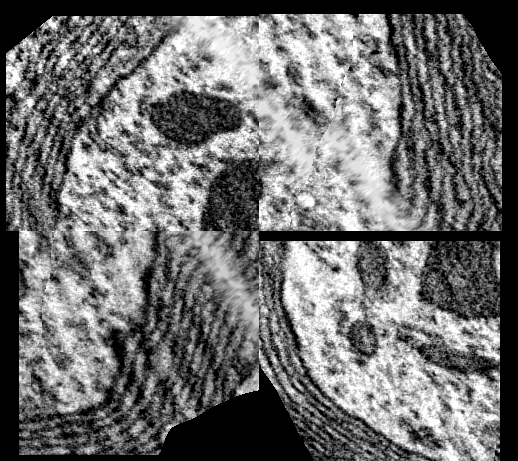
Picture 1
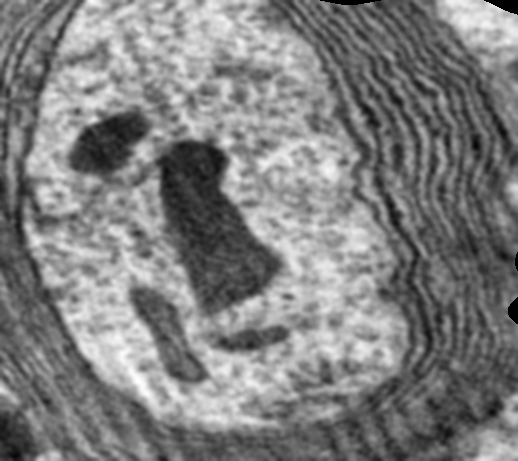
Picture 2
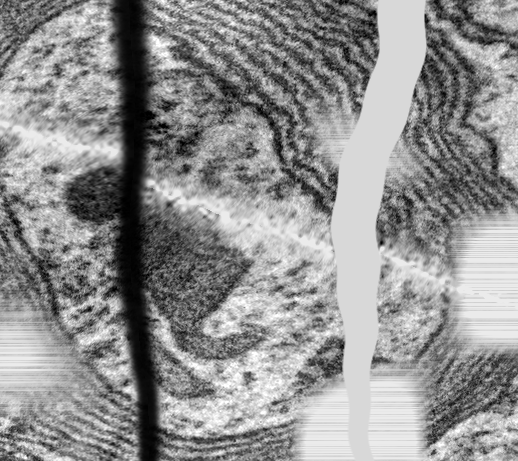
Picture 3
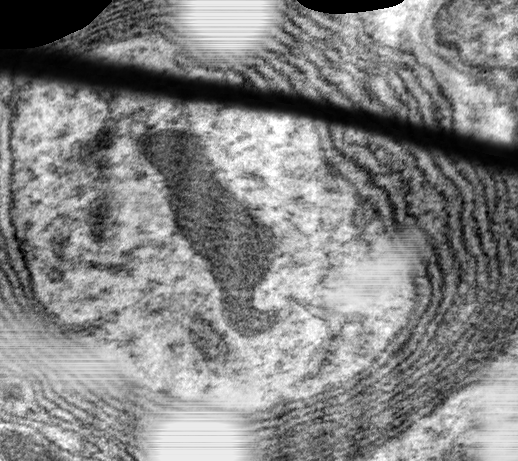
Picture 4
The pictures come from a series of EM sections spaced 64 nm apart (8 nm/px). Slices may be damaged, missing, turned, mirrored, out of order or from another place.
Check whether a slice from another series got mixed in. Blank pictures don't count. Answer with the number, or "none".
none

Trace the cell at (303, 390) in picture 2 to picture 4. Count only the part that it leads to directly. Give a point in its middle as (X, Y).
(187, 217)

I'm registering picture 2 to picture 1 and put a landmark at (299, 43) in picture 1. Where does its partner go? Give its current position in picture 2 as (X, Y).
(193, 17)

